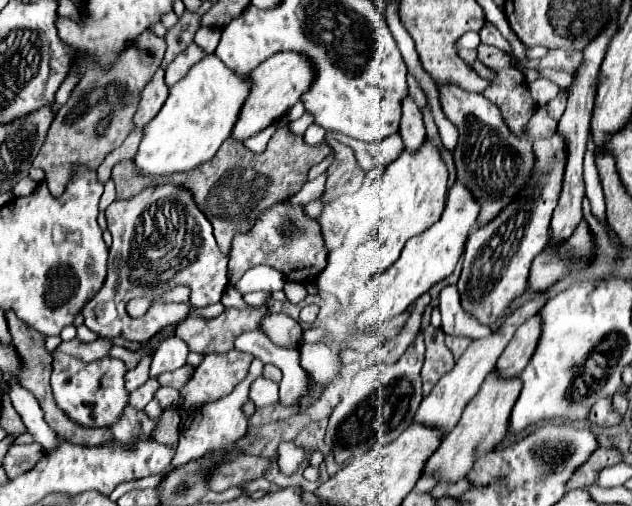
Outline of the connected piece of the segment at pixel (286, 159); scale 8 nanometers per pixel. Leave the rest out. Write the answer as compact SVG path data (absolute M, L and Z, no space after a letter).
M281 120L279 128L271 136L267 150L263 154L249 152L241 142L235 138L229 138L221 144L221 150L215 154L213 162L205 162L205 166L197 166L197 170L181 172L181 174L169 174L169 176L157 176L157 178L145 178L143 174L137 174L137 170L131 170L131 162L121 162L113 168L113 180L117 184L117 198L125 200L135 194L139 194L145 186L151 184L179 184L193 192L197 206L207 216L207 220L213 226L215 240L219 248L229 254L229 246L235 234L249 230L253 226L253 220L273 206L275 202L281 202L301 190L301 186L307 182L307 170L321 160L325 160L331 154L331 146L327 142L321 142L317 146L309 146L303 142L303 136L297 136L289 130L289 122Z

